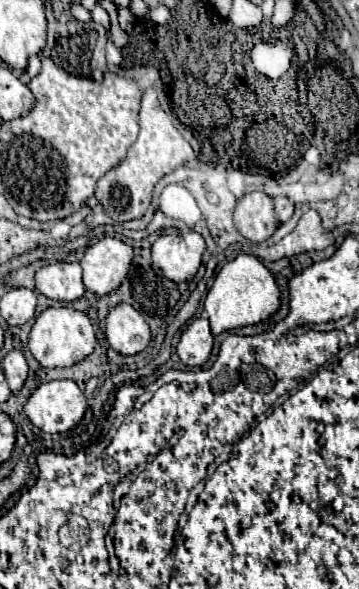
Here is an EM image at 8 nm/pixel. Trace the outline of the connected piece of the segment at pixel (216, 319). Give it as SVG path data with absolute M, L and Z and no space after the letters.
M238 254L234 260L226 262L216 274L212 288L204 300L204 312L208 316L212 334L220 334L232 328L250 326L266 320L280 306L280 290L272 272L252 254Z

